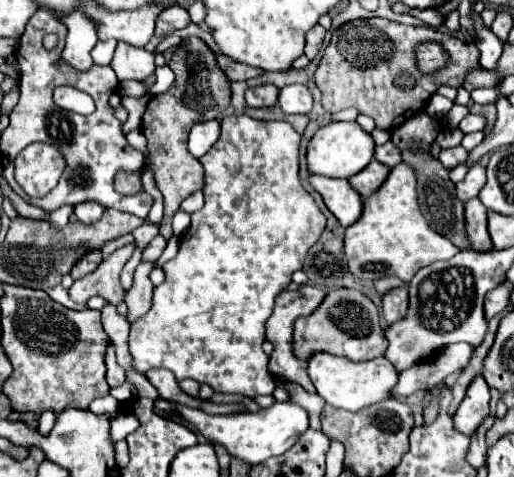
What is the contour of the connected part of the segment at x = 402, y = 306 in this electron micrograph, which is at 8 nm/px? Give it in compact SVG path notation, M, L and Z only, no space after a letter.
M406 287L392 289L390 293L384 295L382 313L388 323L396 323L396 321L404 319L406 311L408 311L408 289Z

